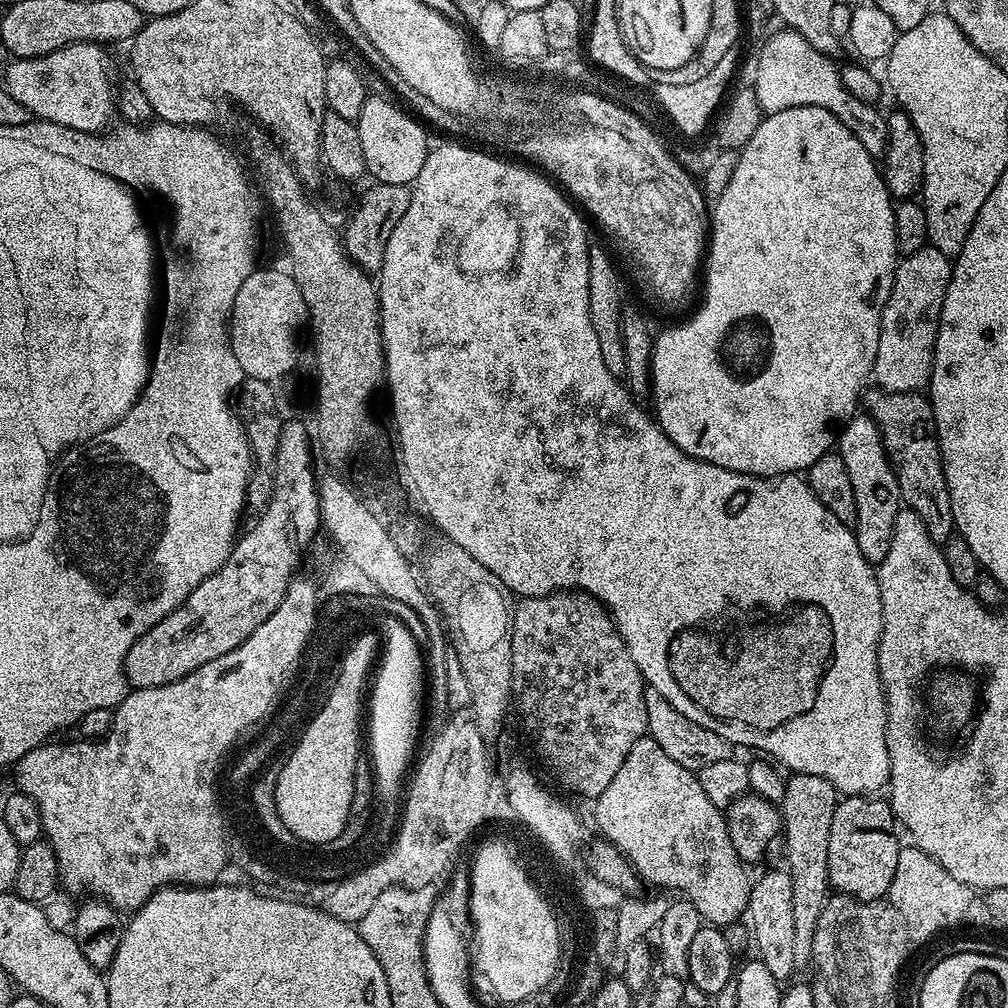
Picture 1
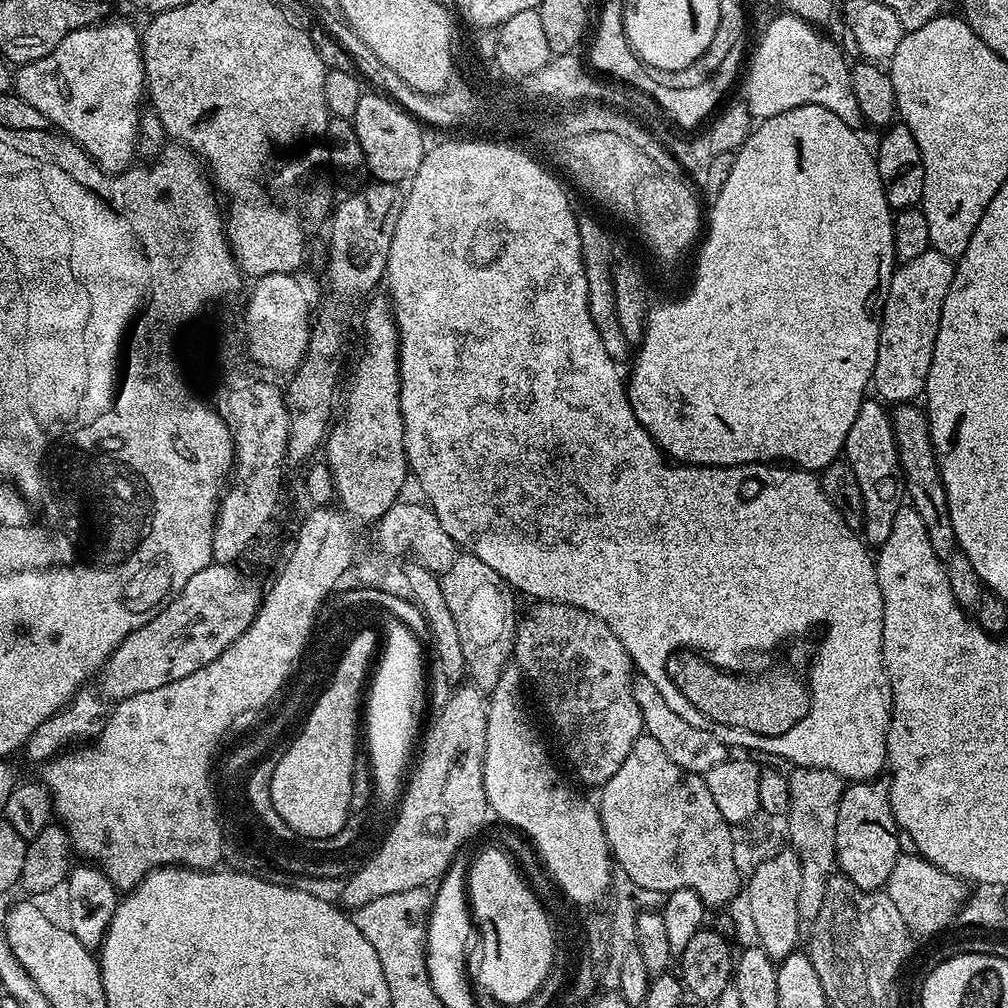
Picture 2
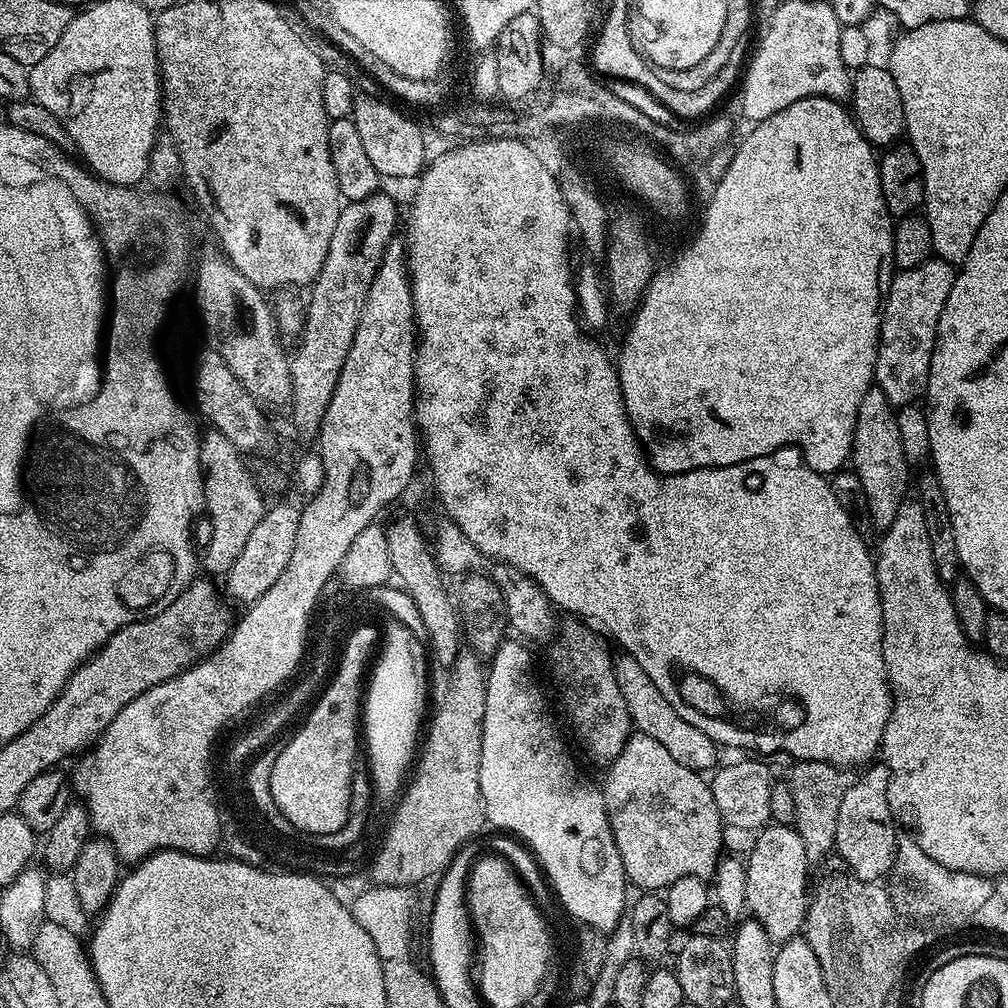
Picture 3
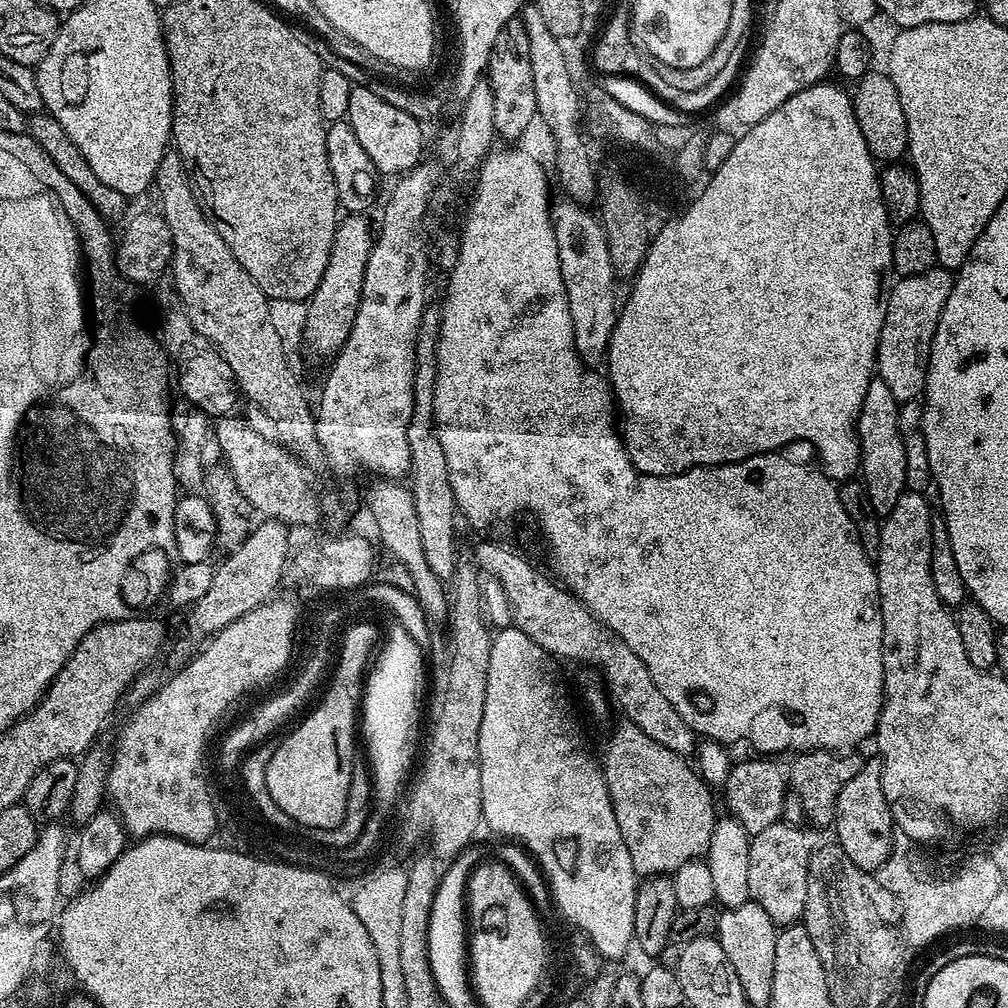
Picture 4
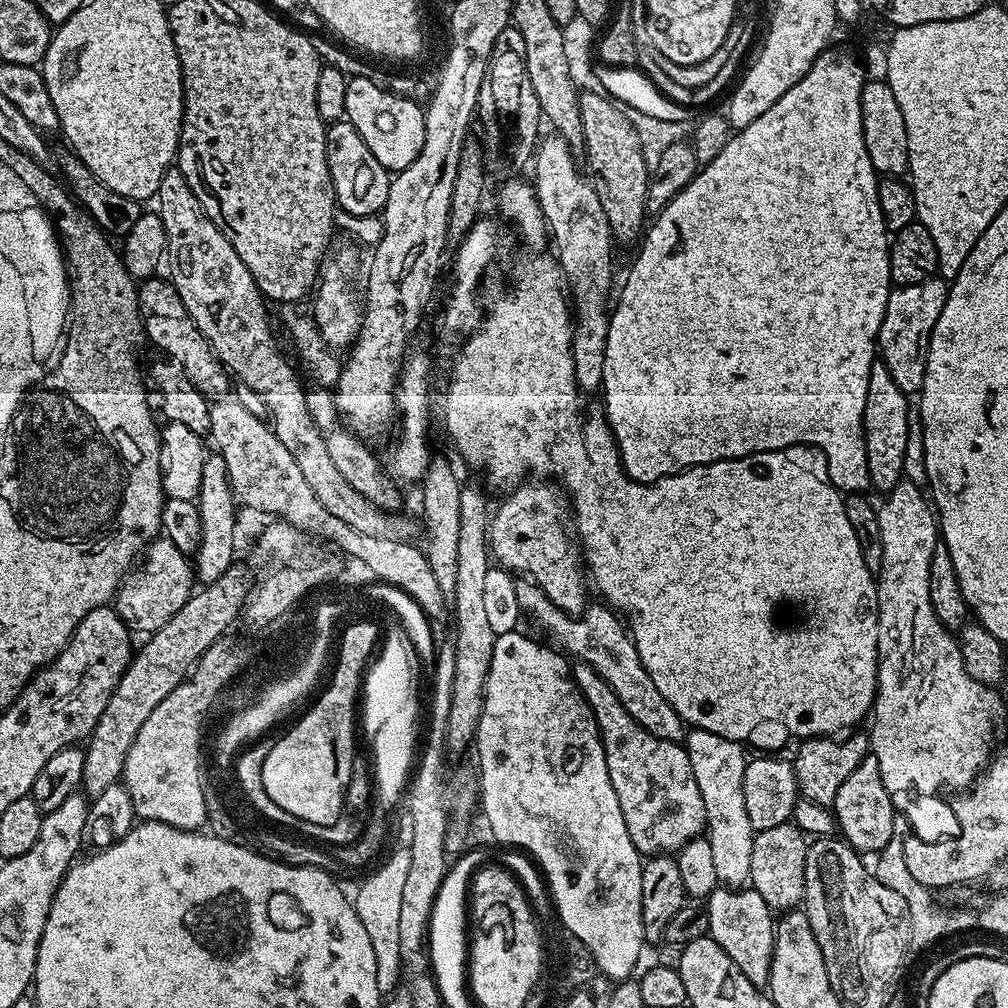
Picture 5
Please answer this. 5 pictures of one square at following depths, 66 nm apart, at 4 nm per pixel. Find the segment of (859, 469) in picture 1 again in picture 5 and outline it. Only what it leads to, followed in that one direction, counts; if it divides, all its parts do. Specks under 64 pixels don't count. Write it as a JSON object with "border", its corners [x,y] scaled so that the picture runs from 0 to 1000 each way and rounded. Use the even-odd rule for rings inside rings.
{"border":[[[875,359],[865,362],[863,383],[859,383],[857,404],[857,434],[859,435],[859,458],[863,466],[863,481],[873,490],[885,487],[888,480],[898,475],[897,455],[901,452],[901,397],[902,390],[891,387],[883,367]]]}

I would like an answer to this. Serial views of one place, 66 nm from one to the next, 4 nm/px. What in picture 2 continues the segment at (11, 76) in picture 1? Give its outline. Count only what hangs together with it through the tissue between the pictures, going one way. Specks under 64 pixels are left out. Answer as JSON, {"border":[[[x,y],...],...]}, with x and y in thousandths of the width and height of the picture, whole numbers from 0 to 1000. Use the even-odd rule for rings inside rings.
{"border":[[[109,20],[73,30],[65,34],[65,38],[62,38],[50,54],[19,64],[14,71],[14,91],[44,113],[49,124],[55,125],[84,151],[88,151],[102,171],[118,173],[132,166],[137,155],[139,102],[144,102],[145,84],[143,59],[139,53],[140,33],[127,20]]]}

